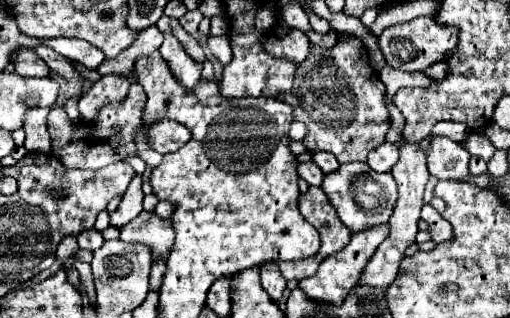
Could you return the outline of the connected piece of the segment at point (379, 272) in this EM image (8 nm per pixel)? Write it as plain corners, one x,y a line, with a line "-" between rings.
387,131
385,135
387,143
395,143
399,147
399,161
393,165
391,175
397,183
399,189
399,197
397,203
393,207
393,215
389,219
389,227
391,233
387,237
385,243
381,243
375,251
375,255
371,257
369,265
365,267
365,273
361,275
359,283
371,285
371,287
389,287
397,275
399,263
405,257
405,249
415,243
415,235
417,235
417,223
419,223
419,215
421,215
421,207
423,207
423,191
429,179
429,171
425,165
425,153
419,149
419,143
409,143
401,131

